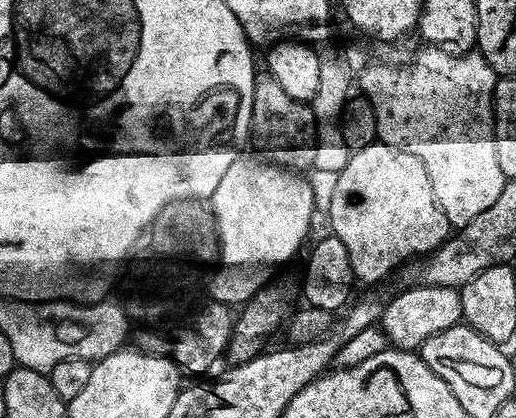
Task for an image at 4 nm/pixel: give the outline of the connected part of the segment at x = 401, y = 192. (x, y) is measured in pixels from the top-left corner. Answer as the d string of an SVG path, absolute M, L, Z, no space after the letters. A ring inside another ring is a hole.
M375 142L371 146L367 146L363 150L352 153L349 161L343 166L335 179L332 181L333 193L329 196L329 224L331 227L332 235L339 238L339 242L343 242L343 246L347 246L347 258L351 258L351 270L354 277L358 281L361 280L365 284L377 284L385 275L388 274L392 268L400 266L404 260L409 260L412 256L424 257L430 252L434 252L439 245L444 244L451 235L451 227L447 220L446 214L440 209L439 202L436 201L435 193L432 190L431 180L427 176L427 169L422 161L419 160L414 154L409 154L406 150L395 149L394 146L385 145L380 142Z

